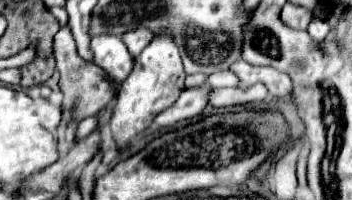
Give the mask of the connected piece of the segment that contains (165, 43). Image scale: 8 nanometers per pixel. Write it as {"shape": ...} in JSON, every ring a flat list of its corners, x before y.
{"shape":[[168,32,156,34,152,44,148,44,144,52,134,60,134,70,122,82,116,104,114,104,110,126,112,126,112,136,116,140,116,146,122,152,128,150,132,138,140,136,146,128,150,128,150,124,162,110,170,108,176,102,176,98,184,90,184,78,186,78,186,72,182,68,180,52,172,36,168,36]]}

